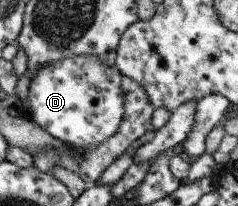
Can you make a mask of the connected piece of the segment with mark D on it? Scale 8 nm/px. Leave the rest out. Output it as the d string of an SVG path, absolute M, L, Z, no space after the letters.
M76 56L52 62L37 70L38 73L29 87L30 110L24 108L24 112L32 117L30 120L40 125L42 129L46 129L56 139L80 149L93 148L116 133L124 113L121 92L123 75L116 66L106 65L96 56Z

